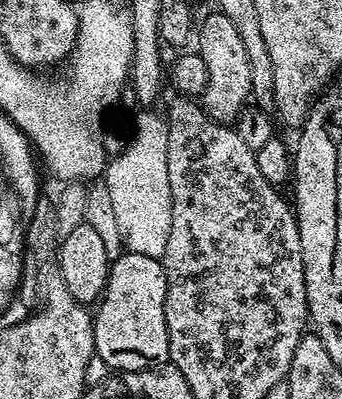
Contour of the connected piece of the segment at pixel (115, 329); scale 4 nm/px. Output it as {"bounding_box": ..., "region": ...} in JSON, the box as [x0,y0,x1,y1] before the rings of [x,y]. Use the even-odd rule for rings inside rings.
{"bounding_box":[93,250,169,373],"region":[[[126,250],[109,265],[109,280],[105,286],[105,293],[95,307],[93,315],[93,350],[95,355],[106,363],[109,369],[120,373],[122,371],[148,371],[151,367],[160,367],[169,363],[169,334],[167,333],[167,317],[165,316],[165,302],[167,301],[167,277],[160,259],[147,257],[140,253]]]}

